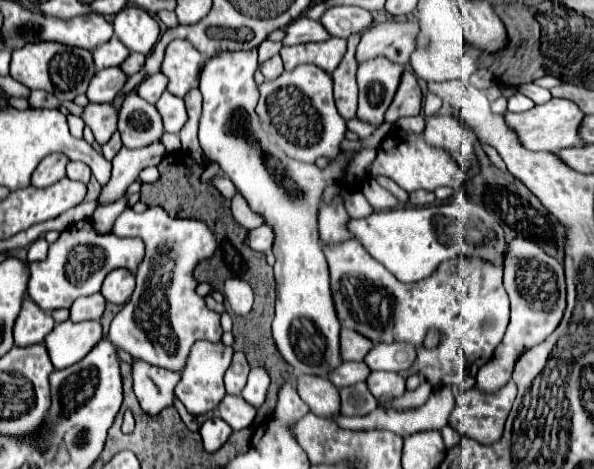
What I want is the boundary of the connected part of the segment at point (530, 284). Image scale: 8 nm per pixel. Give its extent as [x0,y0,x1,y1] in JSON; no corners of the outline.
[475,237,565,391]

